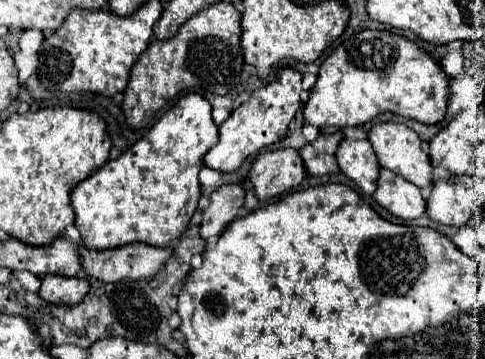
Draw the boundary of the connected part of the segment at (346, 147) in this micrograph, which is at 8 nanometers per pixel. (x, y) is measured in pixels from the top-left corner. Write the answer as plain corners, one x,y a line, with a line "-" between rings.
343,139
337,149
339,169
365,193
373,195
379,177
379,161
367,139

